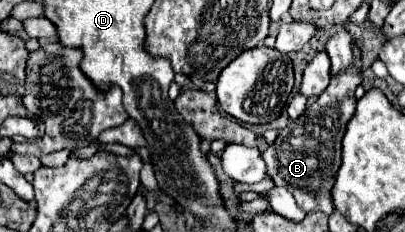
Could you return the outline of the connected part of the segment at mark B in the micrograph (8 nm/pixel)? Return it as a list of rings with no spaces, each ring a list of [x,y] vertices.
[[[351,43],[353,59],[355,63],[349,69],[339,71],[331,77],[329,87],[317,97],[313,105],[307,105],[307,111],[295,119],[289,121],[287,127],[279,133],[275,143],[271,143],[263,151],[263,159],[267,163],[267,175],[273,179],[277,187],[285,187],[293,193],[297,205],[309,213],[309,211],[323,211],[327,215],[333,213],[333,201],[331,201],[331,185],[335,183],[335,175],[341,165],[341,141],[345,135],[345,127],[349,119],[355,115],[355,89],[363,81],[363,69],[361,69],[361,51]]]

